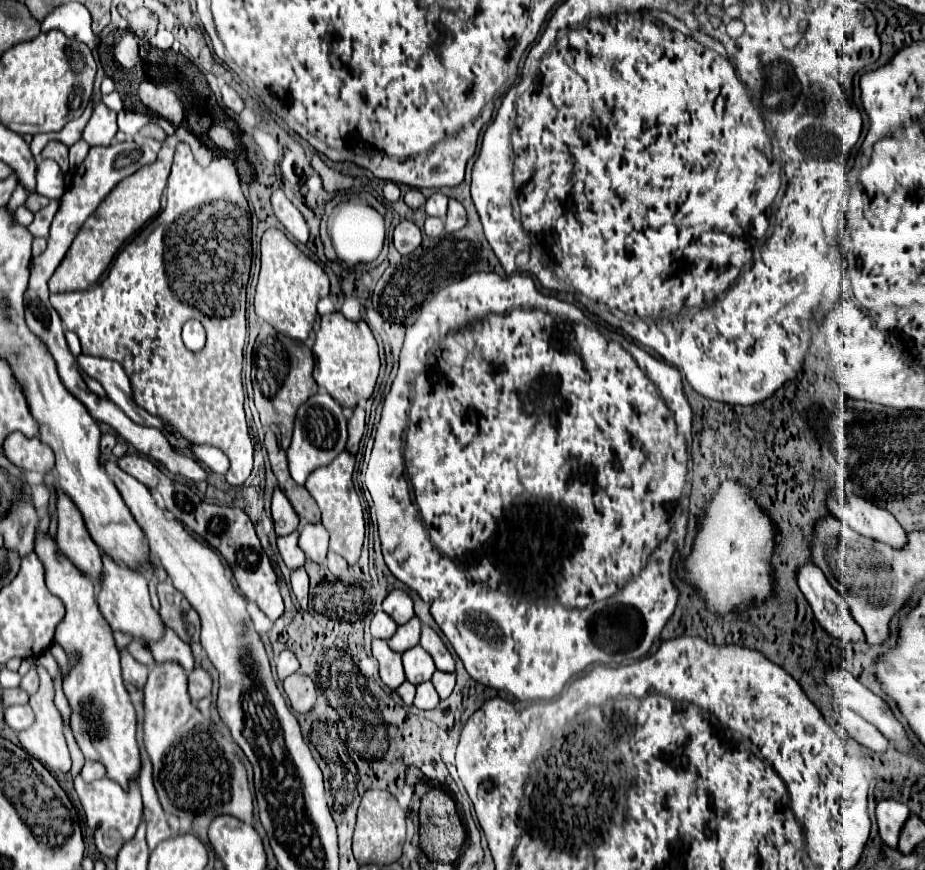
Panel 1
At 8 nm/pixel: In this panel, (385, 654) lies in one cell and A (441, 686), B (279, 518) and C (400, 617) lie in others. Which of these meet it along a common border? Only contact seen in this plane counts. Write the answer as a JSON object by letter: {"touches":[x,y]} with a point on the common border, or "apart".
{"A":"apart","B":"apart","C":"apart"}

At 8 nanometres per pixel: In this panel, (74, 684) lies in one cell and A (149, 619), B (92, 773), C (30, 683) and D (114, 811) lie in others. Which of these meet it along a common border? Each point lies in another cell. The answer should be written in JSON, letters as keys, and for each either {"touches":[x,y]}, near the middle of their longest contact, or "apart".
{"A":{"touches":[100,612]},"B":{"touches":[98,762]},"C":"apart","D":{"touches":[119,783]}}

